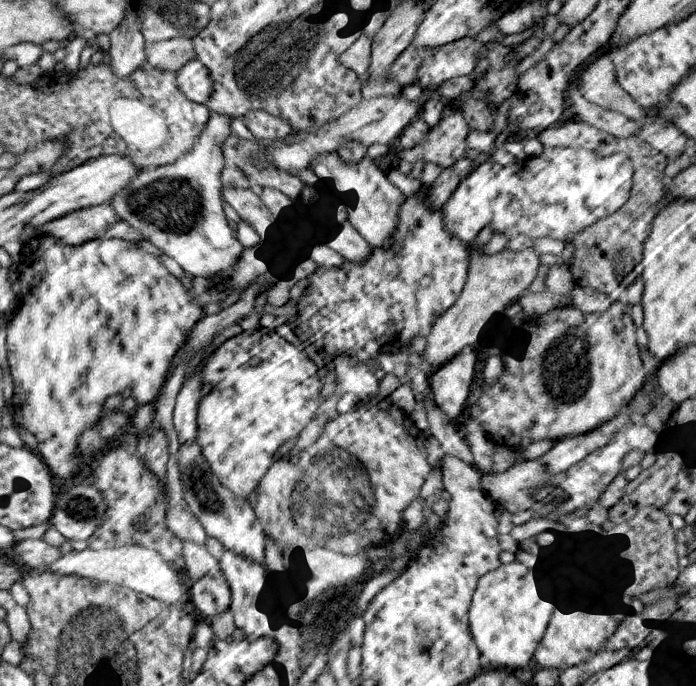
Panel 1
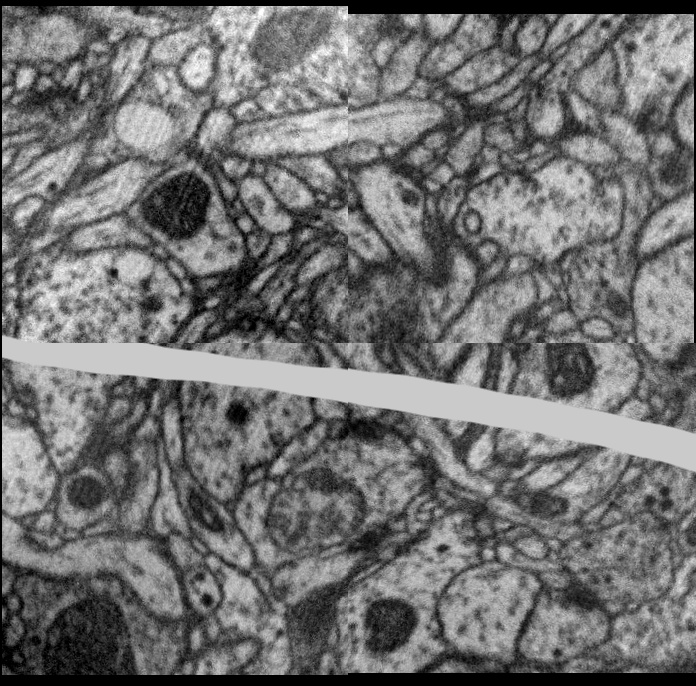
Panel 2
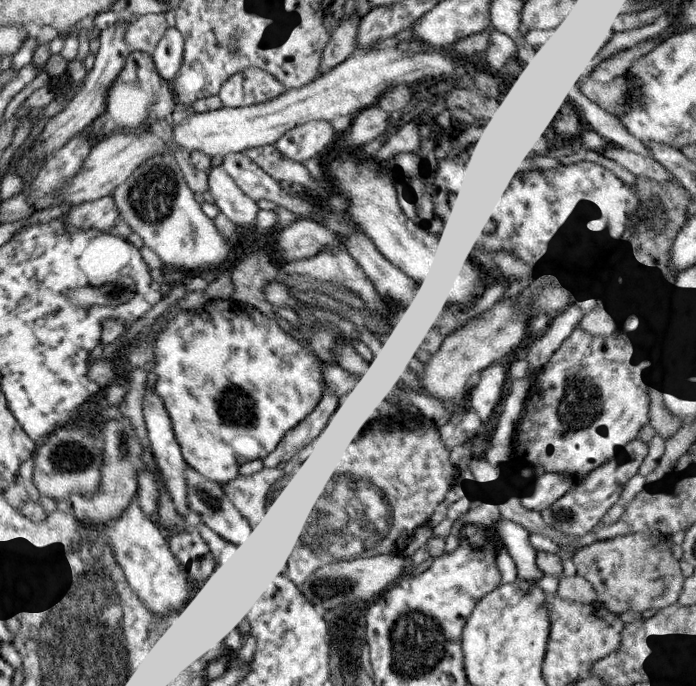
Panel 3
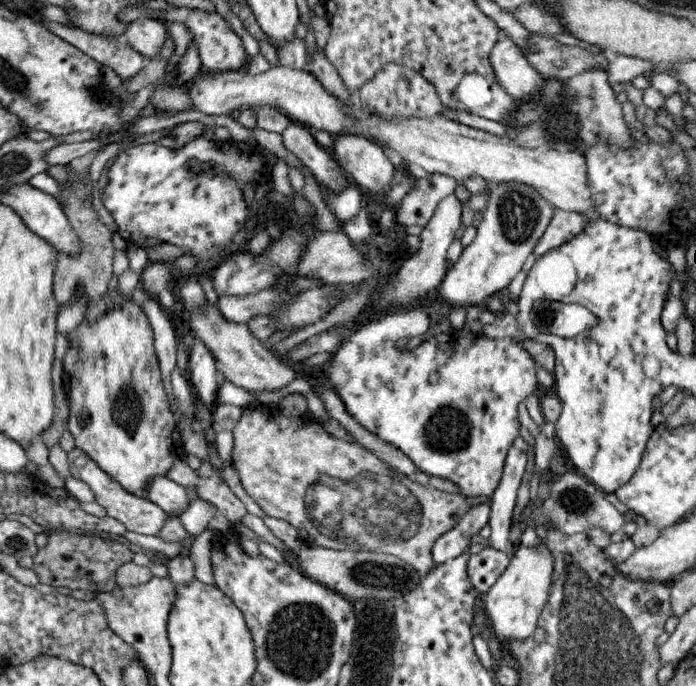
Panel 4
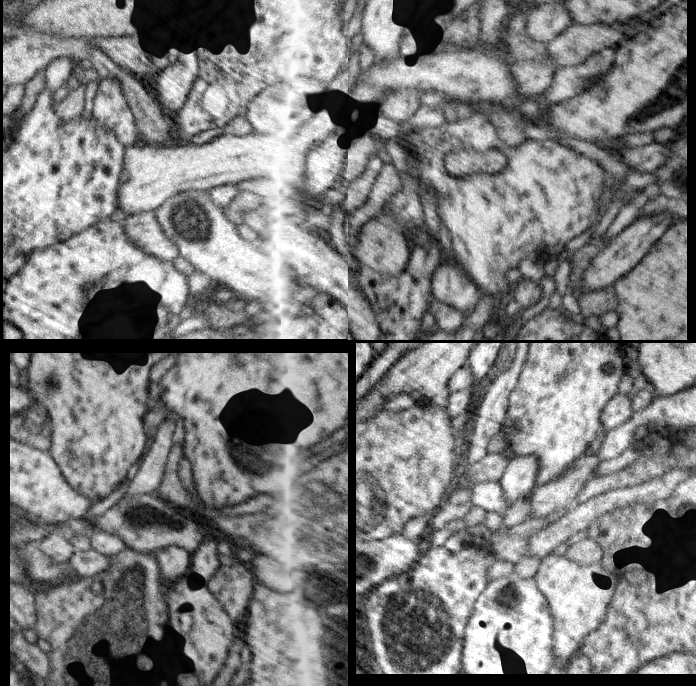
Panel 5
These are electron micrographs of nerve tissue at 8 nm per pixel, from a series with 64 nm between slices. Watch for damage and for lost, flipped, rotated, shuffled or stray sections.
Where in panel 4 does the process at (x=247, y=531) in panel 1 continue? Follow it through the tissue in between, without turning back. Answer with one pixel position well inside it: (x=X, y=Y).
(x=454, y=544)

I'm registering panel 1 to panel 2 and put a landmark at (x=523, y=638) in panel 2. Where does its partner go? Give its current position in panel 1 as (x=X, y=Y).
(x=542, y=648)

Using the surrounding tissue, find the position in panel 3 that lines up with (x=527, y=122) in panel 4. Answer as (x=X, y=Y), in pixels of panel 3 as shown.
(x=152, y=102)

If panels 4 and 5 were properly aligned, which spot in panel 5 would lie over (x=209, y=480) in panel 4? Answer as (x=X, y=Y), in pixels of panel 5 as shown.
(x=478, y=465)

